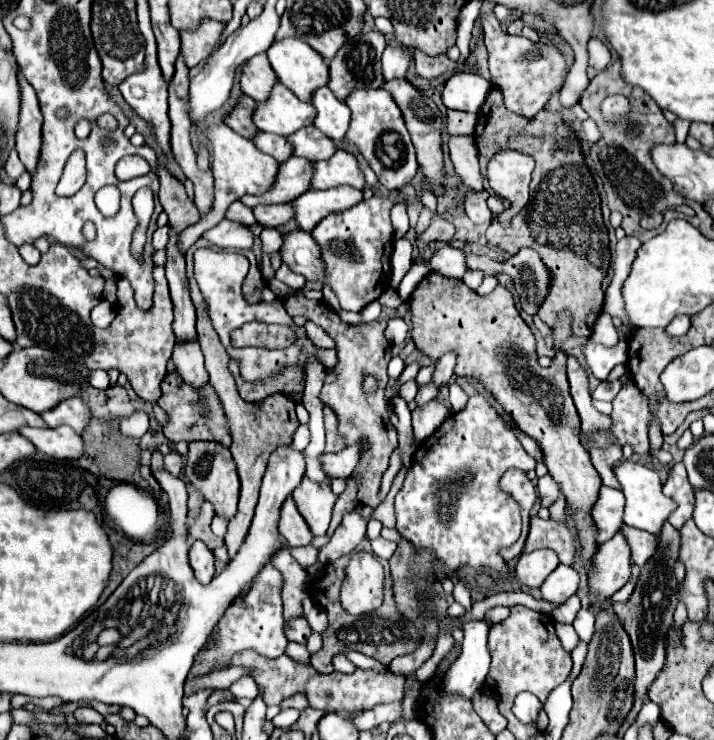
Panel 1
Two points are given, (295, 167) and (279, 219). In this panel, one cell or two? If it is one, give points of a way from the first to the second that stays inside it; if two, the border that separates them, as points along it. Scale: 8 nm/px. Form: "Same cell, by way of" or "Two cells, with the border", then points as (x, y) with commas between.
Two cells, with the border (253, 209), (259, 205), (292, 203)

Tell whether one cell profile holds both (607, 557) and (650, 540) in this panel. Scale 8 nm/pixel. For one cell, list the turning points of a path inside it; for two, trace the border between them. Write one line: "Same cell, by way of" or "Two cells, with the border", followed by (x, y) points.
Two cells, with the border (619, 533), (621, 533), (621, 535), (624, 535), (626, 537), (626, 540), (628, 541), (631, 550), (631, 559), (633, 564)

